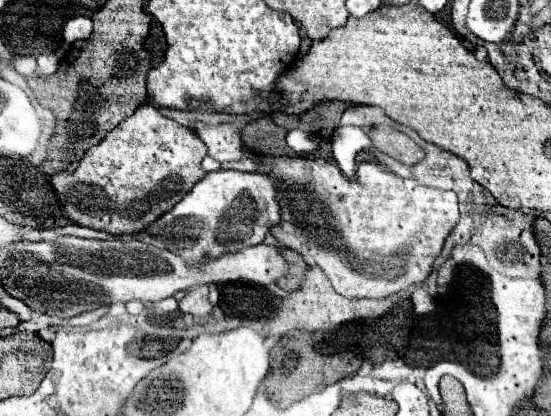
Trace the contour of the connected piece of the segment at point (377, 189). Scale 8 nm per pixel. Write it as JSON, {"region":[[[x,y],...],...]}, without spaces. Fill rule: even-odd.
{"region":[[[194,123],[194,133],[208,147],[208,155],[216,161],[238,161],[238,159],[262,159],[262,169],[276,181],[276,201],[280,205],[280,225],[274,225],[270,233],[278,239],[282,247],[294,249],[304,255],[310,263],[318,265],[332,287],[344,297],[388,297],[408,285],[422,283],[440,255],[444,239],[458,223],[458,197],[454,191],[434,189],[414,179],[402,179],[392,171],[386,171],[378,163],[360,163],[356,177],[348,179],[336,163],[306,159],[306,157],[262,157],[248,149],[242,141],[242,131],[248,123]]]}

